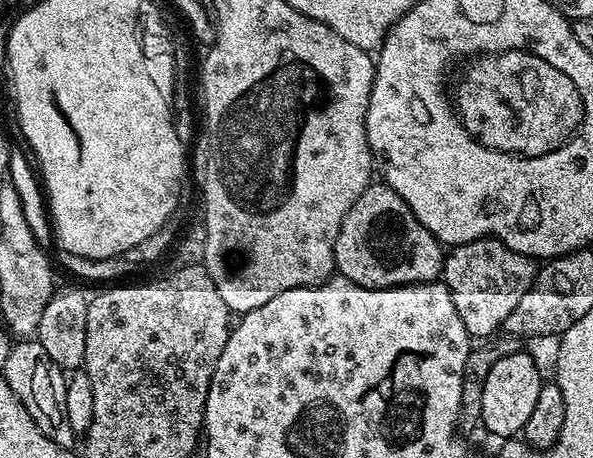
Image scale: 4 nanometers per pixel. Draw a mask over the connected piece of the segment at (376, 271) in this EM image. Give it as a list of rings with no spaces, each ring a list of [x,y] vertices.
[[[373,181],[368,188],[350,205],[350,213],[342,221],[342,229],[338,229],[338,241],[334,241],[334,257],[336,271],[352,283],[362,285],[366,289],[386,289],[387,287],[405,287],[411,283],[435,283],[444,274],[444,257],[446,251],[439,241],[414,217],[410,205],[394,193],[394,189],[383,181]]]

